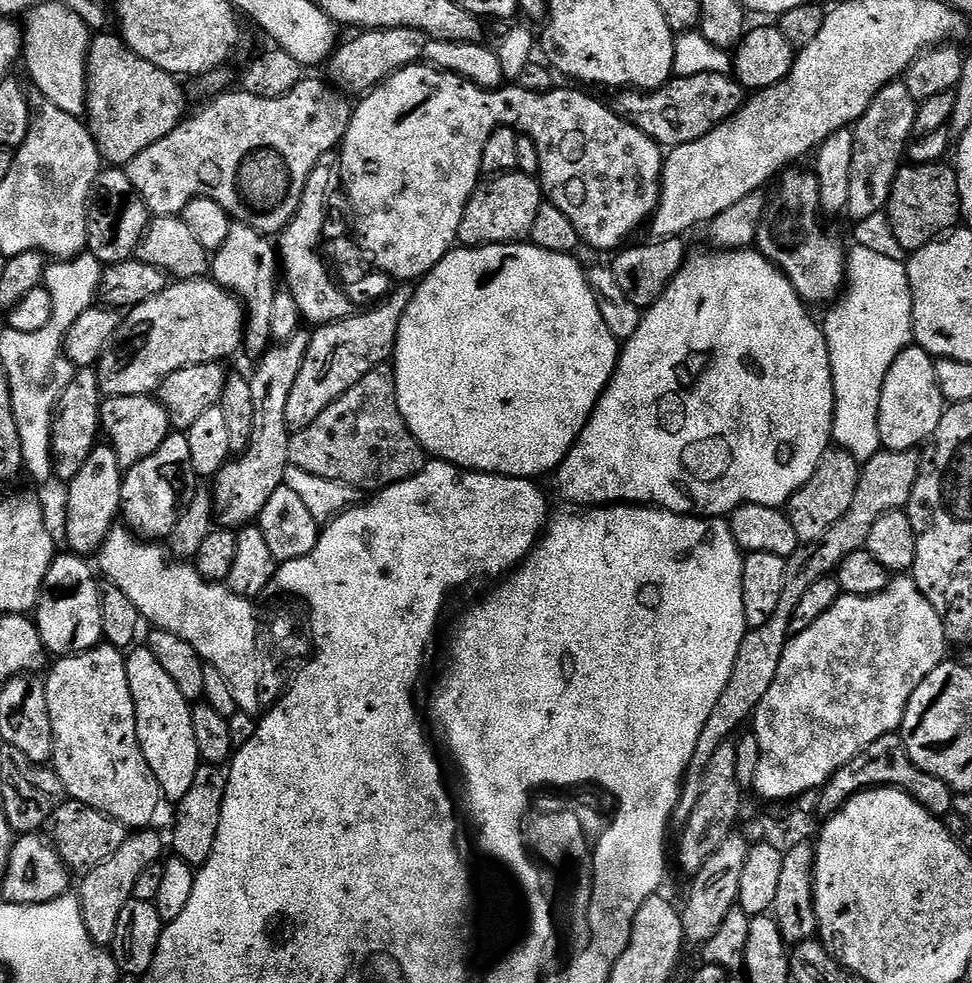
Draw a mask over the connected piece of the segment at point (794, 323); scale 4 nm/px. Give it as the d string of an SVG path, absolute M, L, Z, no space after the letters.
M711 250L711 251L712 251L712 252L696 252L696 253L694 253L694 254L693 254L693 256L692 256L692 253L691 253L691 255L689 255L689 256L688 256L688 257L687 257L687 259L685 259L685 262L684 262L684 265L683 265L683 266L681 266L681 267L680 267L680 273L679 273L679 274L677 274L677 275L676 275L676 277L674 277L674 279L673 279L673 280L672 280L672 281L671 281L671 282L670 282L670 286L669 286L669 287L668 287L668 288L667 288L667 290L665 290L665 292L664 292L664 293L663 293L663 294L662 294L662 298L658 298L658 302L654 302L654 303L653 303L653 304L652 304L652 306L651 306L651 308L649 308L649 309L647 309L647 311L645 311L645 312L644 312L644 313L643 313L643 315L641 315L641 318L640 318L640 325L639 325L639 326L638 326L638 330L634 330L634 334L633 334L633 335L632 335L632 337L630 337L630 338L629 338L629 340L626 340L626 341L623 341L623 344L622 344L622 347L621 347L621 349L620 349L620 359L619 359L619 360L617 360L617 362L616 362L616 372L615 372L615 374L614 374L614 375L613 375L613 376L612 376L612 380L611 380L611 382L610 382L610 383L608 383L608 385L607 385L607 386L606 386L606 390L605 390L605 391L604 391L604 392L603 392L603 393L602 393L602 395L600 395L600 400L599 400L599 402L597 402L597 404L596 404L596 408L595 408L595 409L594 409L594 410L593 410L593 411L592 411L592 417L590 417L590 418L589 418L589 419L588 419L588 424L587 424L587 426L585 426L585 428L584 428L584 429L582 429L582 431L581 431L581 432L580 432L580 434L579 434L579 436L577 436L577 438L576 438L576 442L575 442L575 444L573 444L573 446L572 446L572 449L570 449L570 450L569 450L569 451L568 451L568 457L567 457L567 458L565 458L565 460L564 460L564 461L562 461L562 463L560 463L560 466L559 466L559 469L558 469L558 477L559 477L559 476L560 476L560 492L561 492L561 494L562 494L562 495L564 495L564 496L565 496L565 498L566 498L566 499L568 499L568 500L569 500L569 502L570 502L570 503L572 503L572 504L584 504L584 505L583 505L583 506L611 506L611 505L614 505L614 504L623 504L623 503L625 503L625 502L631 502L631 503L633 503L633 504L635 504L635 505L637 505L637 506L655 506L655 507L658 507L658 508L663 508L663 509L664 509L664 511L665 511L665 512L678 512L678 513L680 513L680 515L681 515L681 516L699 516L699 517L701 517L701 518L724 518L724 517L727 517L727 516L728 516L728 515L729 515L729 514L731 514L731 513L733 513L733 512L735 512L735 511L736 511L736 509L737 509L737 508L739 508L739 507L740 507L740 505L741 505L741 504L761 504L761 505L762 505L762 506L770 506L770 507L771 507L771 508L780 508L780 507L781 507L781 506L784 506L784 505L787 505L787 503L788 503L788 500L789 500L789 499L790 499L790 498L791 498L791 497L792 497L792 495L794 495L794 494L795 494L795 492L796 492L796 491L798 491L798 489L799 489L799 488L801 488L801 486L802 486L802 485L804 485L804 483L806 483L806 481L807 481L807 480L808 480L808 479L809 479L809 478L810 478L810 477L811 477L811 476L812 476L812 475L813 475L813 474L814 474L814 470L815 470L815 469L816 469L816 467L817 467L817 466L818 466L818 465L819 465L819 464L820 464L820 460L821 460L821 459L822 459L822 458L823 458L823 457L824 457L824 454L825 454L825 452L827 452L827 451L828 451L828 449L829 449L829 447L830 447L830 441L831 441L831 440L832 440L832 415L833 415L833 414L834 414L834 410L835 410L835 409L836 409L836 399L835 399L835 398L834 398L834 386L833 386L833 385L832 385L832 367L831 367L831 366L830 366L830 354L829 354L829 353L828 353L828 343L827 343L827 342L826 342L826 338L825 338L825 337L824 337L824 329L823 329L823 327L821 327L821 325L820 325L820 324L819 324L819 323L817 323L817 321L816 321L816 324L815 324L815 322L814 322L814 321L812 321L812 316L811 316L811 314L810 314L810 313L808 313L808 312L811 312L811 311L809 311L809 309L808 309L808 308L807 308L807 307L806 307L806 305L805 305L805 303L804 303L804 301L803 301L803 300L801 300L801 298L800 298L800 295L798 295L798 294L797 294L797 293L796 293L796 291L795 291L795 290L794 290L794 286L793 286L793 285L792 285L792 284L791 284L791 283L790 283L790 282L789 282L789 281L788 281L788 279L787 279L787 278L786 278L786 277L784 277L784 275L782 275L782 274L781 274L781 273L780 273L780 269L779 269L779 268L775 268L775 267L774 267L774 265L773 265L773 264L772 264L772 263L770 263L770 261L768 261L768 259L766 259L766 257L765 257L765 256L764 256L764 255L762 255L762 254L761 254L761 253L760 253L760 252L759 252L759 251L758 251L758 250Z

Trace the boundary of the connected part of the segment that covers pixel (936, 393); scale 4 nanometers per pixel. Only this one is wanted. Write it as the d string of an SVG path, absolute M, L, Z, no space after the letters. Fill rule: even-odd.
M919 346L903 348L898 358L894 358L894 366L890 366L882 386L878 414L881 445L889 452L919 449L931 440L934 430L938 430L938 422L942 422L945 407L946 402L936 381L936 360Z

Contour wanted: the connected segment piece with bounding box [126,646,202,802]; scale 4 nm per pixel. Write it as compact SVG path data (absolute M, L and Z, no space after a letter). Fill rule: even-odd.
M136 646L127 653L128 681L130 682L130 694L134 698L134 710L136 711L136 729L138 730L138 742L150 770L156 775L160 784L160 791L165 801L179 802L186 798L190 786L196 777L196 771L201 766L200 751L198 750L198 738L194 736L194 722L192 721L192 708L190 702L178 690L174 679L162 668L154 654L147 646Z

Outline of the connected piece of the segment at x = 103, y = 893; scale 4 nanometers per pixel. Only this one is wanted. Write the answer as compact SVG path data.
M136 830L129 835L126 842L122 842L122 847L115 854L110 854L110 858L106 858L106 862L102 862L102 866L94 866L94 870L83 873L80 884L80 892L78 891L78 899L80 901L80 909L82 910L82 918L86 922L86 928L90 934L92 941L101 946L111 946L116 940L118 934L118 918L122 918L122 910L134 899L134 882L138 882L138 878L142 878L142 874L152 865L160 864L165 859L164 844L166 848L166 840L159 836L153 830Z

